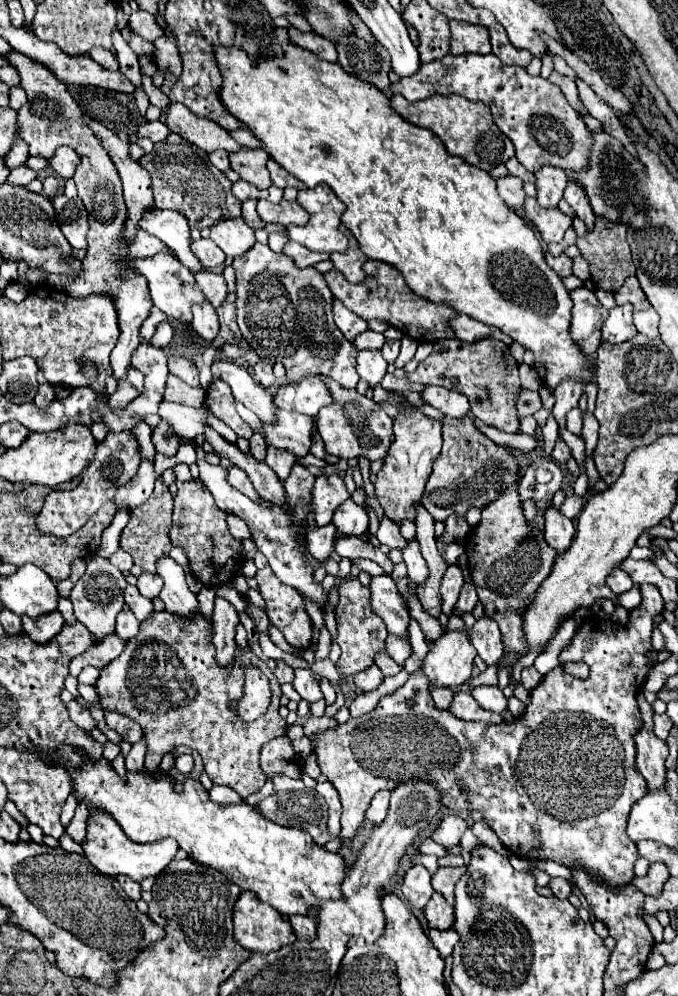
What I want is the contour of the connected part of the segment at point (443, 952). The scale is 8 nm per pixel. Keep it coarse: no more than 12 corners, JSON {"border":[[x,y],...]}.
{"border":[[429,930],[439,956],[447,958],[453,952],[459,934],[449,930]]}

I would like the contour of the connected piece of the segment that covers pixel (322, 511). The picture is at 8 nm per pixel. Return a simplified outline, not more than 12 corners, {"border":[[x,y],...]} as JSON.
{"border":[[319,476],[311,488],[313,524],[325,526],[351,494],[341,476]]}

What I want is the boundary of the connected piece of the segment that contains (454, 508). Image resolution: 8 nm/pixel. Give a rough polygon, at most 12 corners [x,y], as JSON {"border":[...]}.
{"border":[[443,416],[423,496],[465,518],[521,480],[519,460],[469,416]]}

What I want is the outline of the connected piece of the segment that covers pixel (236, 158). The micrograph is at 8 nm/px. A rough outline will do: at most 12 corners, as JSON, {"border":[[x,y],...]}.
{"border":[[241,148],[231,152],[231,168],[241,180],[265,190],[267,152]]}

